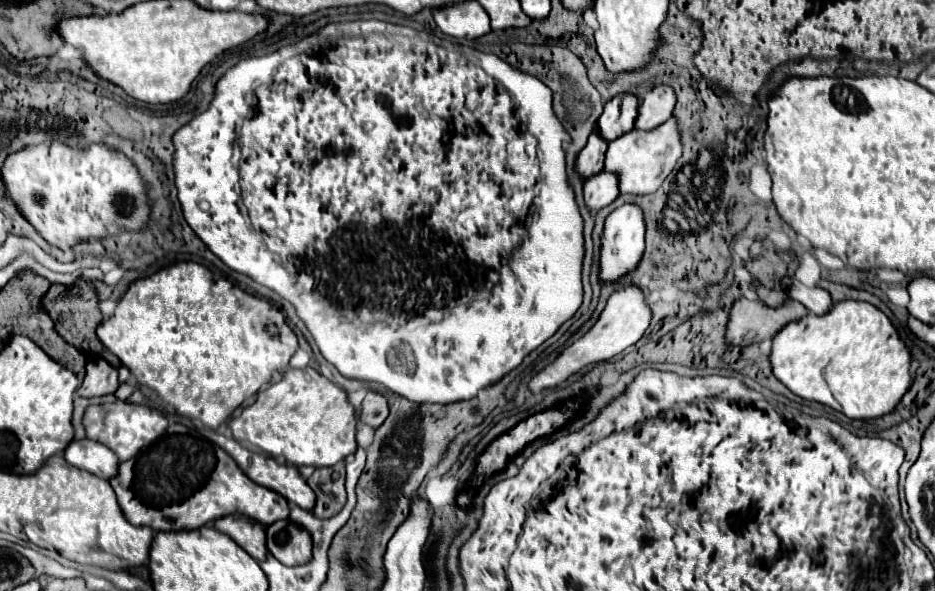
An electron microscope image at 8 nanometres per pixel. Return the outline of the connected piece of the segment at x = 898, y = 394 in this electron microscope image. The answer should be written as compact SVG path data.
M839 301L833 303L829 313L825 315L807 313L805 317L787 323L773 337L769 361L773 375L795 395L807 401L823 403L835 411L845 413L851 419L873 419L891 413L911 385L911 355L901 343L897 329L891 325L883 311L863 301Z

